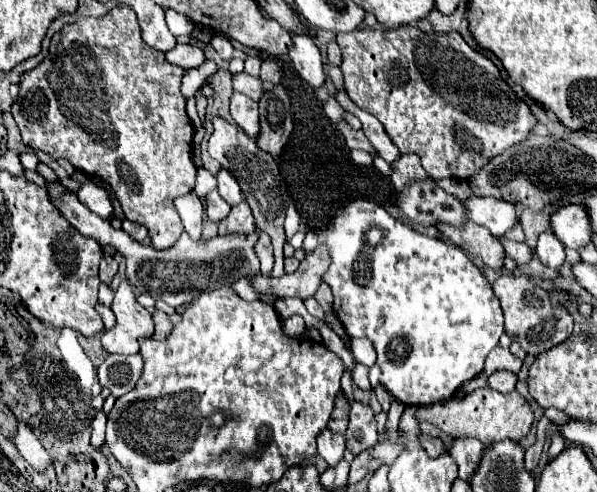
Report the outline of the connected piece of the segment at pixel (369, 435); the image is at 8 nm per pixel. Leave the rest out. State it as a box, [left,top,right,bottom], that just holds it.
[345,401,379,455]

